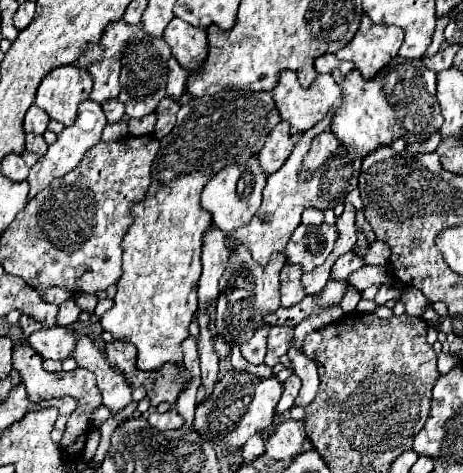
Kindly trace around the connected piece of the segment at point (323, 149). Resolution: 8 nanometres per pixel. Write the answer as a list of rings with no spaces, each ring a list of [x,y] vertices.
[[[324,132],[324,134],[316,136],[316,140],[312,142],[312,148],[304,160],[304,168],[318,170],[320,164],[324,164],[324,160],[336,156],[338,148],[340,148],[340,142],[336,140],[336,136],[332,136],[332,132]]]

